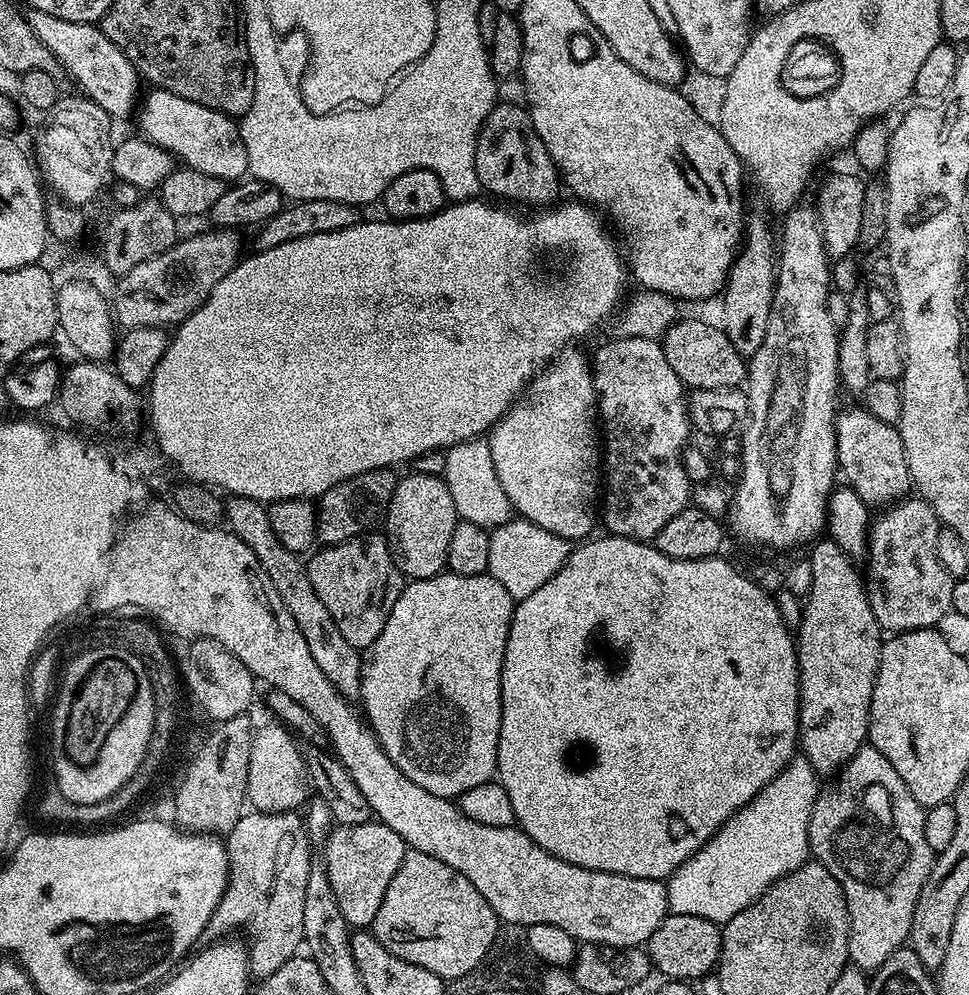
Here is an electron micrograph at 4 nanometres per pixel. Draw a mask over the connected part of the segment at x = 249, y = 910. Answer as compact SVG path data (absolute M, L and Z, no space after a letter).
M245 811L234 827L226 833L228 850L228 885L208 923L208 932L213 937L224 938L235 928L248 932L248 970L253 977L263 978L274 974L282 962L297 955L304 935L302 934L302 909L306 903L306 884L314 859L310 847L305 817L294 812Z

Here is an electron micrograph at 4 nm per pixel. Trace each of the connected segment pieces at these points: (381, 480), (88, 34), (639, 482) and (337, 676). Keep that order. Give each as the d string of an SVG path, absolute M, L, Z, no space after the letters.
M392 468L366 470L366 474L358 474L354 478L346 478L346 482L338 482L338 486L330 486L318 497L316 510L316 538L321 545L341 544L350 538L358 538L375 529L385 519L391 496L398 481Z
M28 8L26 15L34 34L38 34L38 38L42 38L43 44L50 49L50 54L54 54L58 62L62 62L71 83L76 83L80 87L77 89L83 95L102 106L108 116L119 118L128 116L131 112L133 115L141 95L142 77L130 62L130 58L126 58L126 54L118 50L118 46L114 46L110 38L106 38L100 27L96 24L59 20L54 18L54 14L46 14L37 8Z
M620 336L608 340L591 361L592 381L596 391L596 410L602 425L602 524L614 536L631 540L651 541L683 508L689 507L694 482L684 465L684 450L689 447L688 435L694 429L688 419L689 397L686 385L666 362L660 340Z
M228 496L224 504L224 520L230 531L239 540L246 542L250 550L254 550L254 558L258 558L262 570L266 570L266 578L274 582L274 590L278 590L278 598L282 598L282 606L290 610L290 618L294 618L298 630L302 630L302 638L306 638L306 646L310 646L310 654L314 657L314 662L318 662L322 674L330 678L330 682L344 699L359 701L362 682L361 649L350 646L350 642L346 642L346 637L338 631L334 618L330 618L330 610L326 610L326 606L322 606L322 598L314 594L314 586L310 586L307 563L297 553L286 550L282 542L278 542L274 530L270 527L267 507L258 500Z

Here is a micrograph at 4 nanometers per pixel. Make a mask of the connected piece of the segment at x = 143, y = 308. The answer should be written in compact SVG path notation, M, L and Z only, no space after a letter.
M212 230L216 232L200 232L197 236L188 236L177 239L176 243L171 244L162 254L154 254L154 258L146 258L146 262L138 262L134 270L130 270L126 275L119 277L115 281L116 293L110 296L111 314L117 325L121 324L121 329L130 328L164 328L179 325L180 321L187 320L190 314L234 270L234 266L239 264L242 259L240 252L241 233L236 230Z

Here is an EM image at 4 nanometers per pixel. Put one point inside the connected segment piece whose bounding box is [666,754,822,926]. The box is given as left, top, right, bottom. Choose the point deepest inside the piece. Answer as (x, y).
(757, 846)

